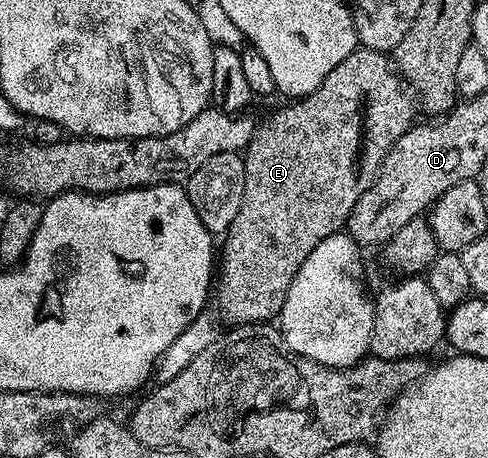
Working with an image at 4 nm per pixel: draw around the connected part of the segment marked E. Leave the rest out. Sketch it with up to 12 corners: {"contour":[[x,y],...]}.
{"contour":[[357,46],[261,122],[214,307],[279,316],[413,126]]}

